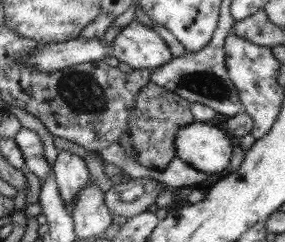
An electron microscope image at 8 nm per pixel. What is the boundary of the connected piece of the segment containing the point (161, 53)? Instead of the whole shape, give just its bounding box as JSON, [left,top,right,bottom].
[110,21,174,71]

